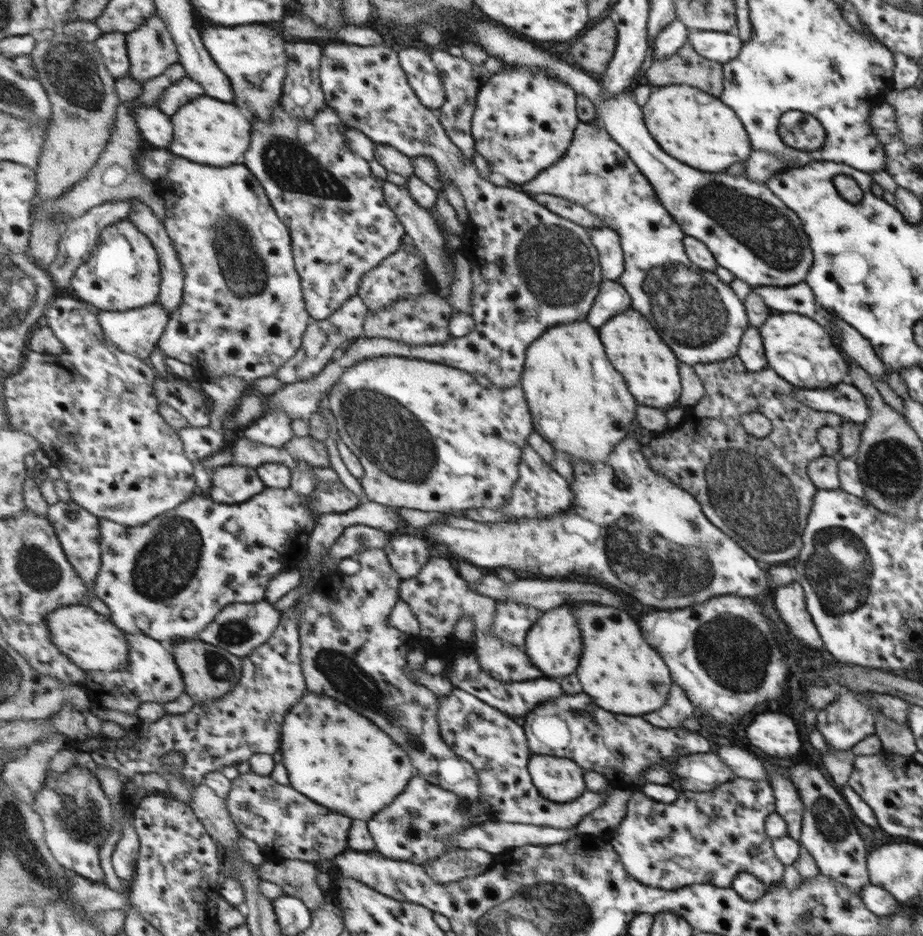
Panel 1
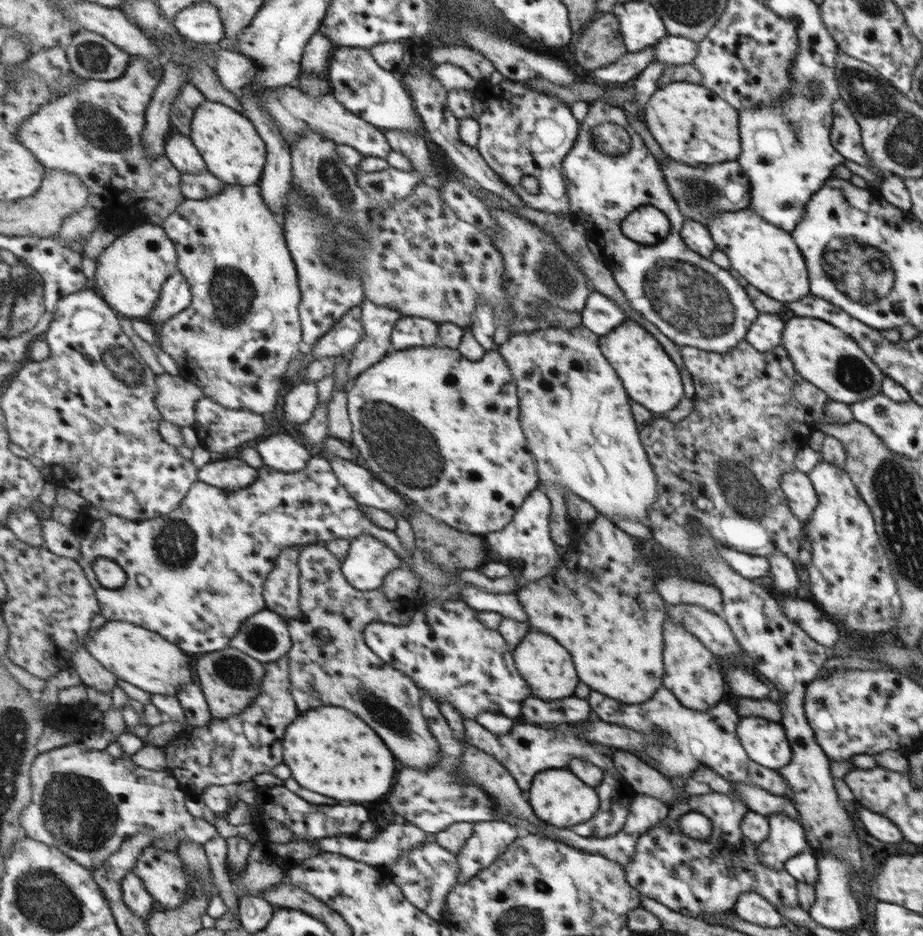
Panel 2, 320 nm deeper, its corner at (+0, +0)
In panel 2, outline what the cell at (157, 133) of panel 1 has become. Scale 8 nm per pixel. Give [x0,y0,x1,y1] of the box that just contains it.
[166,131,208,175]

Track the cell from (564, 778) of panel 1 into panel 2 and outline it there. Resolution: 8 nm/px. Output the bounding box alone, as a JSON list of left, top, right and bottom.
[526,768,599,828]

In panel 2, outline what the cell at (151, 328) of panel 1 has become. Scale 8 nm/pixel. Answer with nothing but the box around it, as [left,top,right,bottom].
[145,270,193,327]

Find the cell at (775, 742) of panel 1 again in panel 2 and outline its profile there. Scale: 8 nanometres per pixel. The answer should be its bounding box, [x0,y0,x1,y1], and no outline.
[735,717,793,770]

